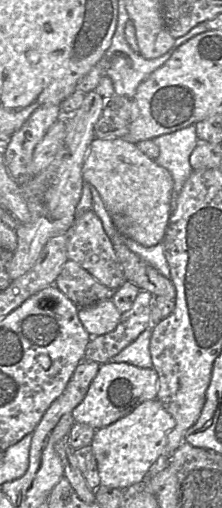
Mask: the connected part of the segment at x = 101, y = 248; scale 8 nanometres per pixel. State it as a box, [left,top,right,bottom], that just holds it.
[65,210,126,290]

